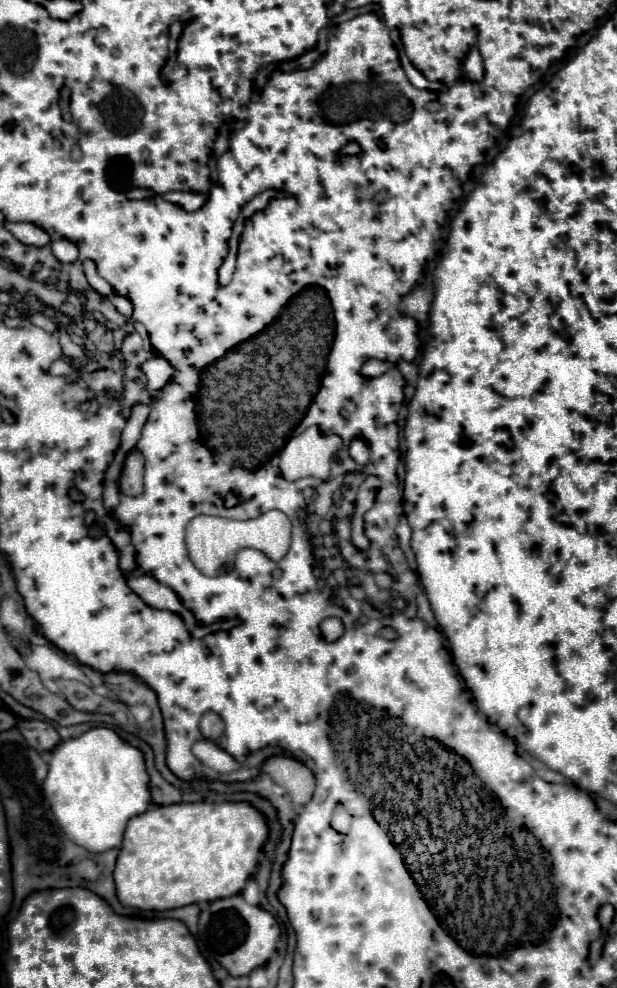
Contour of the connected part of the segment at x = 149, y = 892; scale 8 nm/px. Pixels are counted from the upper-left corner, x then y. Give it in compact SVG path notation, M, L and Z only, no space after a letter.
M246 802L232 804L170 804L154 806L128 820L114 868L116 896L124 906L138 910L170 910L196 902L212 902L238 894L256 868L256 856L268 836L262 814Z

